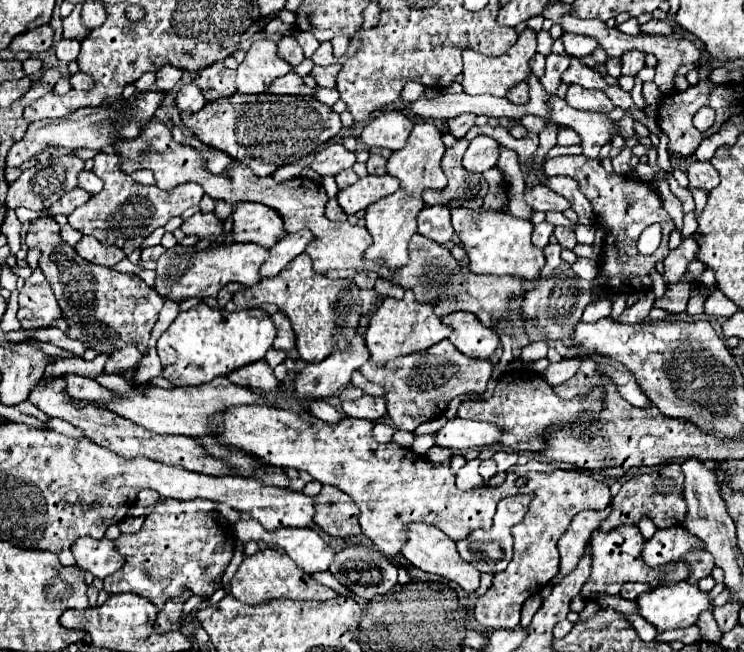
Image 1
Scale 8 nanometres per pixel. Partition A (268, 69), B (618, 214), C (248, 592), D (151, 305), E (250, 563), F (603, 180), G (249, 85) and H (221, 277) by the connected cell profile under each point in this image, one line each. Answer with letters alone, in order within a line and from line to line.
A G
B F
C E
D
H

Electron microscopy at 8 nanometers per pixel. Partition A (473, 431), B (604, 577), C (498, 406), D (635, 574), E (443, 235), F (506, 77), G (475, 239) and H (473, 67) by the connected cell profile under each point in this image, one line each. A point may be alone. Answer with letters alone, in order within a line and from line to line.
A
B D
C
E
F H
G

